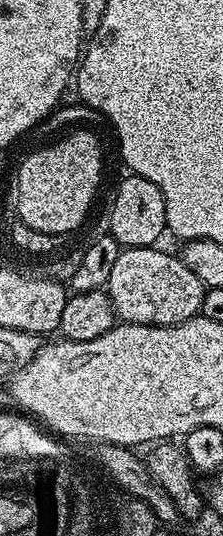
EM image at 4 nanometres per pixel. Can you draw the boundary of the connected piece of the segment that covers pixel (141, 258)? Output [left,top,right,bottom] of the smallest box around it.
[105,246,204,327]

